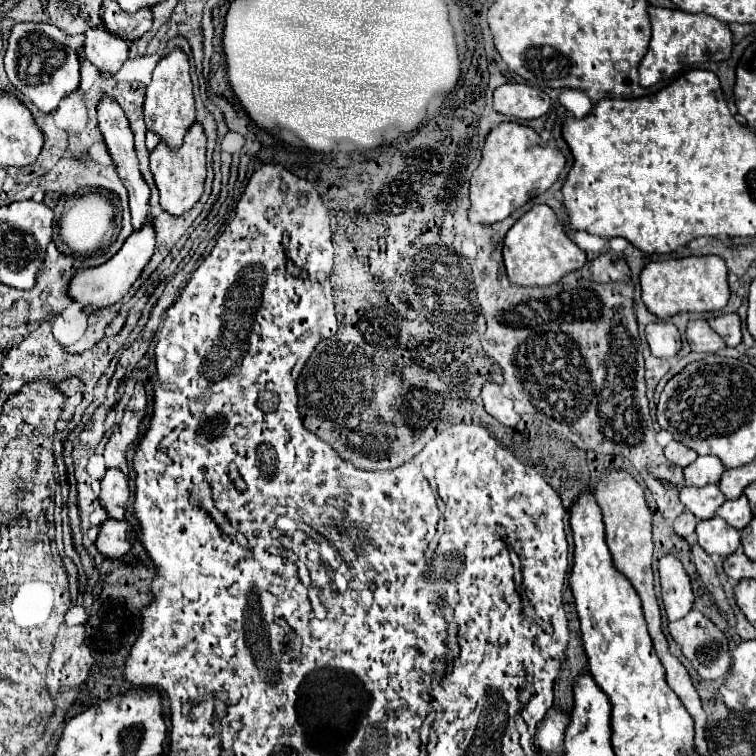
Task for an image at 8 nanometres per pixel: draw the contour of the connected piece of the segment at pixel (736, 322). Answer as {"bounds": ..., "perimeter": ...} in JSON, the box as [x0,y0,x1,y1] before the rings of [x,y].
{"bounds":[708,313,742,347],"perimeter":[[[724,313],[708,319],[710,327],[724,339],[728,347],[736,347],[742,341],[742,325],[736,313]]]}

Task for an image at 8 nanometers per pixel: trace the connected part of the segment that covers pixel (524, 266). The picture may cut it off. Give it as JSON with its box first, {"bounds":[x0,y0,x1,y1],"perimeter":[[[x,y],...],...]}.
{"bounds":[504,205,586,285],"perimeter":[[[532,205],[504,237],[504,267],[506,275],[516,285],[552,285],[564,275],[580,269],[586,263],[586,253],[564,233],[548,205]]]}

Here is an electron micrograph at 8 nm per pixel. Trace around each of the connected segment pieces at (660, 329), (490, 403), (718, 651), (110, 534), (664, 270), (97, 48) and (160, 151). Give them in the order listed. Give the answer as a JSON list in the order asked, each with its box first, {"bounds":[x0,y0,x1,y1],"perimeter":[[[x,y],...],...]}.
[{"bounds":[646,321,680,357],"perimeter":[[[656,321],[646,325],[646,341],[650,347],[650,353],[654,357],[676,357],[680,349],[680,333],[672,323]]]},{"bounds":[482,383,520,427],"perimeter":[[[486,383],[484,389],[482,389],[482,399],[484,399],[484,407],[486,411],[502,425],[506,427],[512,427],[520,421],[520,415],[514,411],[514,403],[512,399],[504,397],[500,393],[500,387],[496,383]]]},{"bounds":[668,609,730,681],"perimeter":[[[692,609],[680,621],[670,623],[668,625],[668,633],[680,645],[684,657],[692,663],[692,667],[698,671],[698,675],[704,681],[720,679],[720,677],[726,675],[726,671],[730,671],[730,651],[728,651],[728,639],[726,639],[726,635],[722,631],[718,631],[716,625],[708,617],[704,617],[698,609]]]},{"bounds":[94,519,132,559],"perimeter":[[[108,519],[102,523],[94,545],[106,559],[120,559],[130,551],[132,543],[132,527],[126,521]]]},{"bounds":[640,255,730,319],"perimeter":[[[716,255],[652,261],[640,273],[640,287],[644,305],[660,319],[670,319],[682,311],[720,311],[730,297],[726,263]]]},{"bounds":[80,29,128,75],"perimeter":[[[88,29],[84,37],[80,57],[92,63],[100,73],[116,75],[128,59],[128,45],[106,29]]]},{"bounds":[150,123,206,217],"perimeter":[[[194,123],[190,127],[190,131],[184,137],[184,145],[178,151],[170,151],[166,143],[158,143],[158,147],[150,153],[150,171],[160,191],[162,209],[174,217],[190,211],[192,205],[202,197],[206,179],[206,137],[202,125]]]}]

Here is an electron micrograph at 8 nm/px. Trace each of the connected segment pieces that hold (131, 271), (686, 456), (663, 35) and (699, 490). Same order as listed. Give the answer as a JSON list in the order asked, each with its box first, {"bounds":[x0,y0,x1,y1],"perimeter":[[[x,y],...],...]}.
[{"bounds":[68,219,156,311],"perimeter":[[[148,219],[146,227],[142,227],[140,231],[134,231],[126,239],[122,249],[112,259],[108,259],[104,265],[90,267],[90,269],[78,269],[72,275],[72,279],[68,283],[70,299],[80,303],[84,309],[94,309],[94,311],[118,303],[130,291],[134,281],[140,277],[144,265],[150,261],[150,257],[154,253],[154,243],[156,243],[156,235],[154,235],[154,227],[152,227],[152,219]]]},{"bounds":[664,441,698,467],"perimeter":[[[670,441],[670,443],[664,447],[664,455],[666,455],[668,461],[672,461],[672,463],[678,465],[678,467],[688,467],[688,465],[698,457],[696,451],[684,447],[684,445],[678,443],[678,441]]]},{"bounds":[638,5,732,87],"perimeter":[[[652,5],[648,7],[648,15],[652,25],[652,39],[648,45],[648,53],[644,55],[638,67],[642,87],[668,81],[678,73],[690,69],[692,65],[706,63],[706,61],[724,61],[730,57],[732,33],[726,23],[702,13],[692,15],[680,9],[662,9]]]},{"bounds":[680,485,724,519],"perimeter":[[[716,485],[684,487],[680,491],[680,501],[692,515],[696,515],[696,519],[710,519],[724,503],[724,495]]]}]

